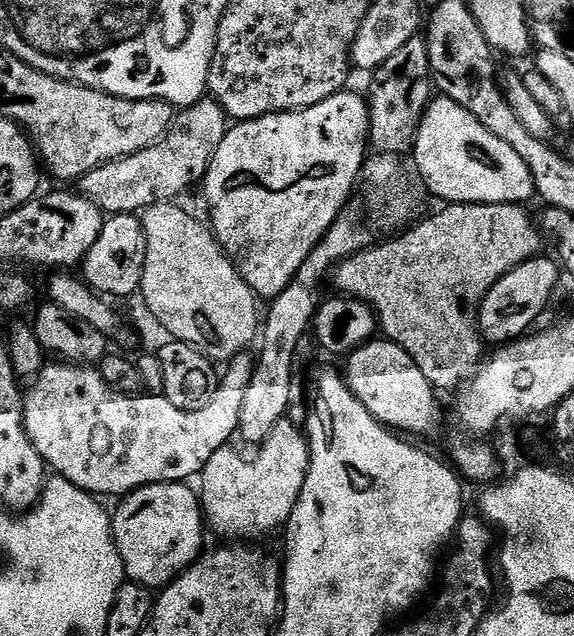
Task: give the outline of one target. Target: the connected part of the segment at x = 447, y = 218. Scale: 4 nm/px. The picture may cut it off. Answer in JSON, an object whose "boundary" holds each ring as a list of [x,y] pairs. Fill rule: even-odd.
{"boundary":[[[447,204],[440,208],[443,209],[433,213],[428,220],[423,220],[420,224],[412,223],[410,227],[403,230],[408,230],[408,232],[403,232],[400,236],[385,241],[384,244],[372,243],[355,256],[345,258],[340,264],[335,265],[333,281],[335,280],[336,286],[339,287],[338,291],[342,295],[353,300],[360,300],[362,304],[370,304],[371,310],[375,314],[378,331],[386,339],[403,347],[405,354],[409,354],[409,358],[413,358],[417,370],[421,370],[421,374],[425,374],[425,378],[431,383],[432,388],[436,390],[452,388],[455,390],[474,376],[476,368],[485,359],[485,351],[483,352],[485,341],[479,334],[479,307],[483,305],[483,299],[487,297],[489,290],[493,290],[493,286],[497,286],[497,282],[505,274],[509,274],[509,270],[521,266],[527,260],[536,259],[542,253],[539,251],[543,248],[545,237],[533,216],[531,220],[530,214],[526,212],[528,209],[518,204]]]}

